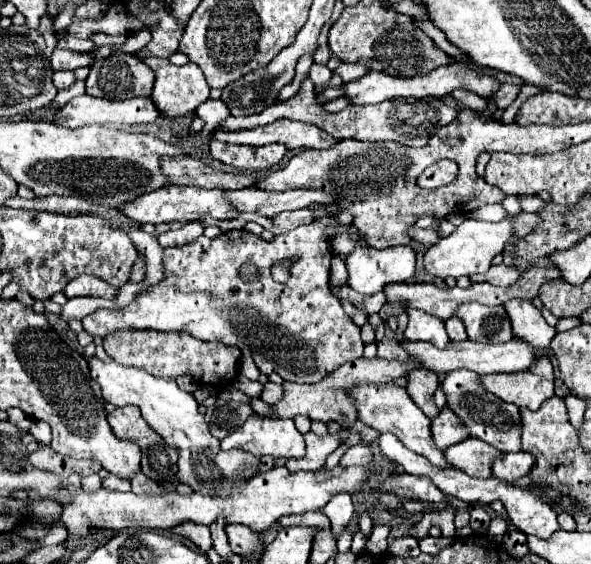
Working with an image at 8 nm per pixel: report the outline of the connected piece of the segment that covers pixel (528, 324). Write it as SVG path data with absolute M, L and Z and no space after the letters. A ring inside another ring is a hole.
M513 299L507 301L503 307L509 313L515 337L529 341L533 347L541 347L541 349L549 347L557 331L543 319L541 311L531 301Z

